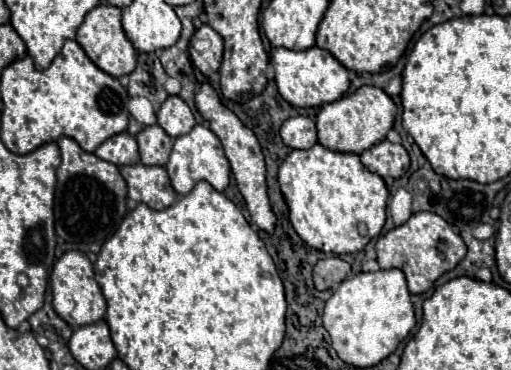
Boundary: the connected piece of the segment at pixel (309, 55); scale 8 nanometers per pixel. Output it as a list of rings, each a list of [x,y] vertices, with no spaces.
[[[318,46],[308,50],[288,50],[288,48],[274,48],[272,50],[272,64],[274,64],[274,78],[282,98],[298,108],[308,106],[322,106],[328,102],[338,100],[350,86],[348,70],[328,52]]]

